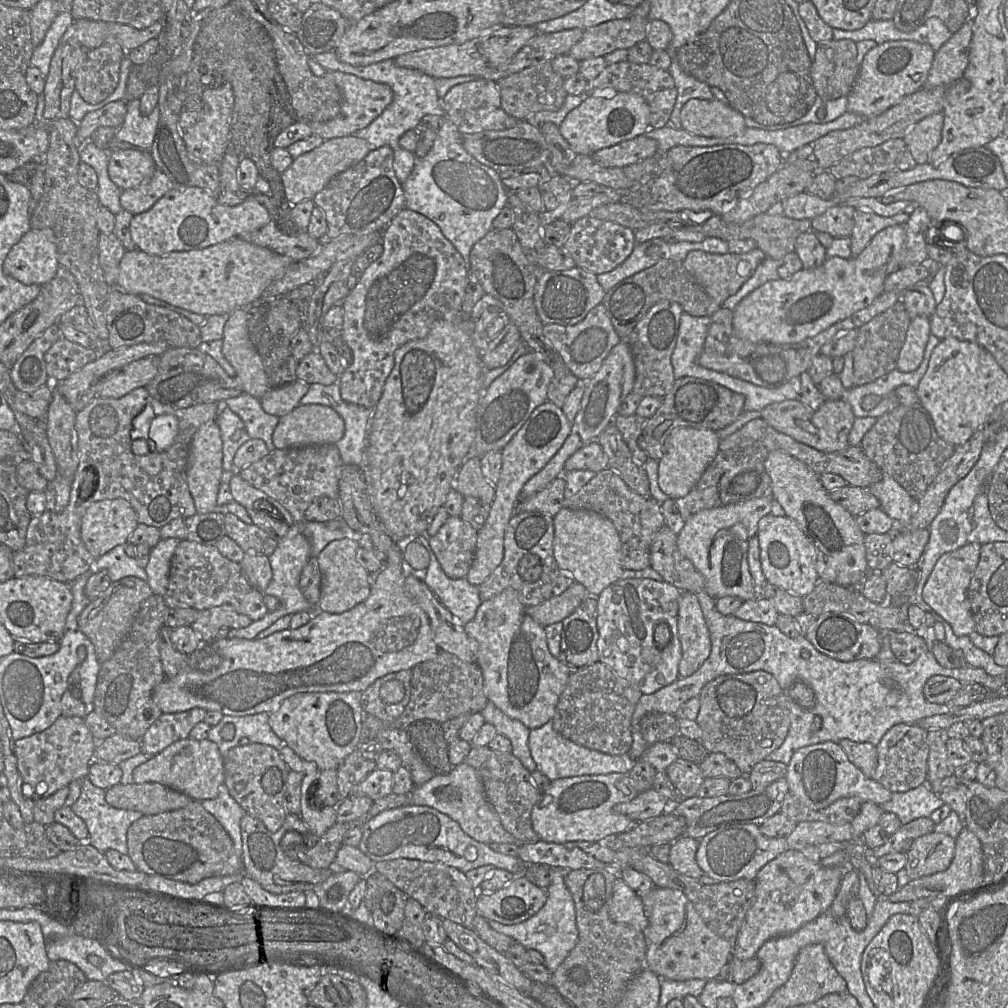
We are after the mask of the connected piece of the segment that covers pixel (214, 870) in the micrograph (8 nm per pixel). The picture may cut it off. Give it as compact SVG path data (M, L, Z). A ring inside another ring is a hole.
M193 800L188 806L178 810L163 812L156 815L143 815L140 819L133 822L129 827L127 832L127 845L128 845L128 856L135 864L137 870L139 870L140 872L144 872L147 875L161 876L171 880L196 884L205 878L214 877L214 876L228 876L243 871L242 855L239 856L235 852L233 842L230 836L223 828L223 826L220 824L220 822L212 814L210 814L205 810L201 802L196 800Z

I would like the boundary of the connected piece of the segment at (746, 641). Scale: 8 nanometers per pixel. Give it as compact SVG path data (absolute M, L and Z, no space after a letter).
M705 591L696 596L709 630L711 653L692 675L679 677L652 694L642 694L632 716L633 742L628 753L631 761L639 759L648 747L640 731L640 721L647 713L675 715L685 702L699 696L706 684L721 675L763 670L773 675L785 692L796 681L803 681L812 688L815 704L811 709L800 707L787 695L790 711L788 734L782 745L765 758L786 765L795 751L808 745L826 741L839 743L847 739L877 746L885 733L895 725L916 724L930 716L950 713L952 706L935 704L925 698L924 686L932 676L955 678L963 685L978 683L993 694L1005 693L1005 676L991 676L985 670L971 666L945 668L937 662L931 651L922 654L909 665L898 661L879 662L869 659L842 662L820 653L804 635L790 638L777 625L768 626L745 621L734 615L722 615L716 608L715 599Z

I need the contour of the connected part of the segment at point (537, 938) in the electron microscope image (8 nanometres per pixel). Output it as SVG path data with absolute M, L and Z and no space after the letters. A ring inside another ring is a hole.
M563 867L550 868L551 883L546 889L546 903L529 919L514 925L504 925L488 920L489 926L496 932L511 937L527 950L534 949L540 952L545 959L544 965L552 974L578 942L575 905L571 893L565 885L565 877L569 871L571 870Z

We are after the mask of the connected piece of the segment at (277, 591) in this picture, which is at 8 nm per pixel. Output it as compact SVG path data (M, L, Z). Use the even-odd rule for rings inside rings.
M294 522L290 525L287 535L277 541L275 551L268 556L272 569L272 579L265 589L264 594L277 597L280 601L280 607L274 611L268 612L262 619L253 621L245 628L230 630L229 637L253 640L257 637L258 633L271 626L283 616L293 615L300 611L315 613L314 606L307 601L299 588L301 572L310 558L311 544L301 533L300 524Z

